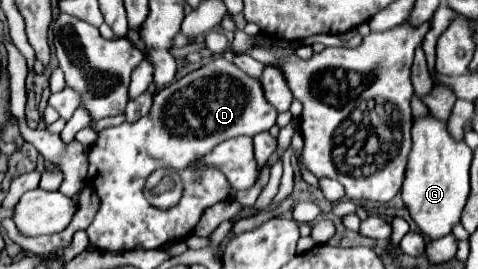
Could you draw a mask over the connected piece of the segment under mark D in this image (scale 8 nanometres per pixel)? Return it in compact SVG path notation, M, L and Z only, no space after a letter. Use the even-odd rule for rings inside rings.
M215 54L205 66L187 74L185 78L165 86L161 92L155 94L151 112L147 116L139 118L135 124L123 122L115 128L101 130L95 146L89 148L89 170L95 170L95 176L89 182L101 198L101 208L95 220L91 222L91 226L87 228L89 242L99 250L109 250L109 252L127 252L137 248L157 250L157 248L163 248L165 244L181 242L193 232L201 214L207 208L211 208L217 202L233 198L233 188L223 176L223 172L215 166L197 168L195 166L197 160L207 156L217 144L229 138L255 136L259 132L269 130L275 124L275 120L277 120L277 110L271 108L271 104L267 104L261 82L241 72L233 62L227 62L221 54ZM161 168L175 170L183 182L181 200L167 210L159 210L151 206L151 202L143 194L143 186L147 178Z

